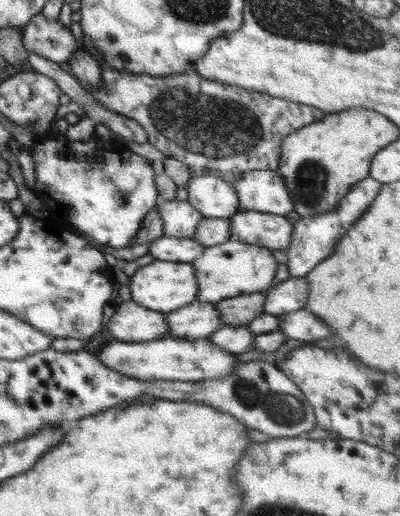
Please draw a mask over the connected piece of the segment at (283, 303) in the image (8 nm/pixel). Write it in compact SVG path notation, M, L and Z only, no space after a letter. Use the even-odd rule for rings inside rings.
M305 276L289 277L265 292L263 312L281 316L304 308L308 296L308 280Z

